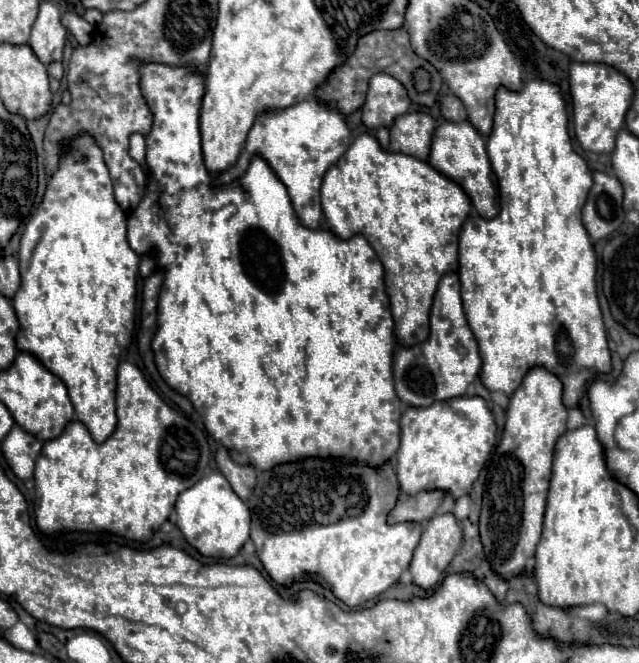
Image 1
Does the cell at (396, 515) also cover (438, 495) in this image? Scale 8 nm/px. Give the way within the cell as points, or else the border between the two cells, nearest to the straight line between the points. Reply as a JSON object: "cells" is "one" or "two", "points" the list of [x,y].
{"cells":"one","points":[[418,514]]}

